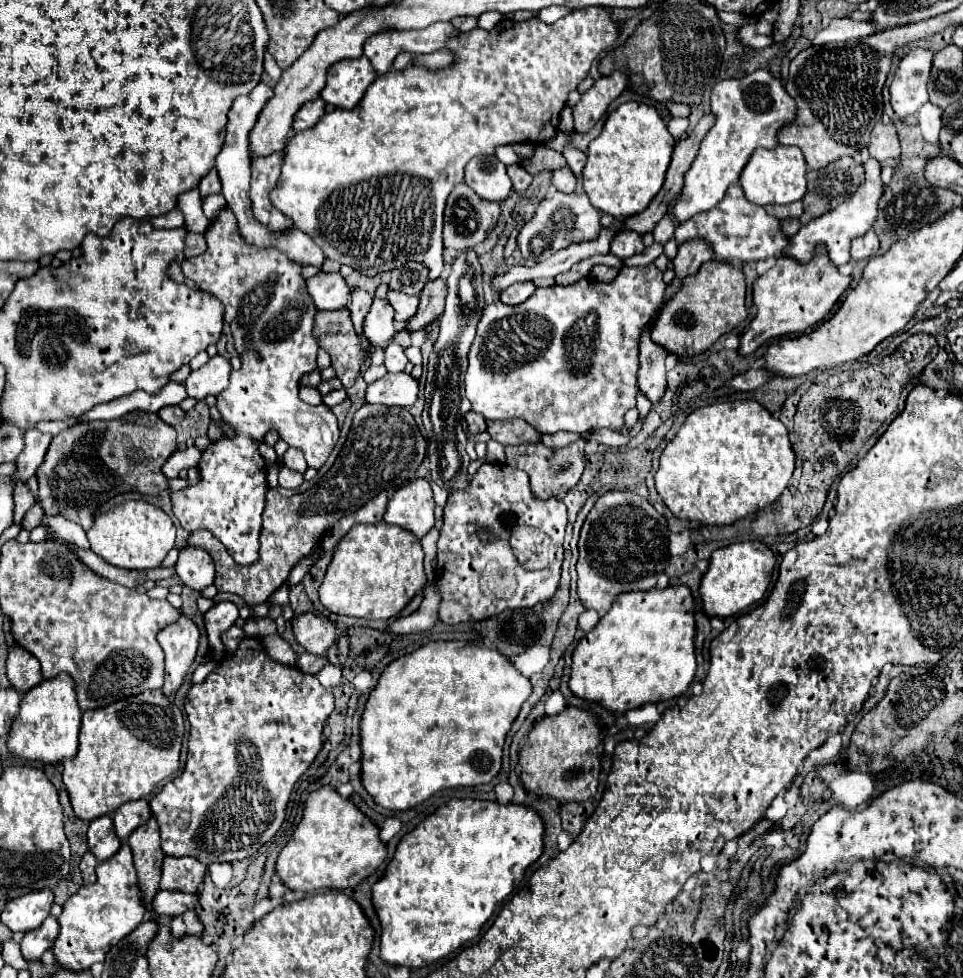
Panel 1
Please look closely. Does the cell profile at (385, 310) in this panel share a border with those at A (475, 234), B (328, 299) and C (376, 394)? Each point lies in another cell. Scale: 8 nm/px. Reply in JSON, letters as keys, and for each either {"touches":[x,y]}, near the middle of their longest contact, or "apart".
{"A":"apart","B":"apart","C":"apart"}

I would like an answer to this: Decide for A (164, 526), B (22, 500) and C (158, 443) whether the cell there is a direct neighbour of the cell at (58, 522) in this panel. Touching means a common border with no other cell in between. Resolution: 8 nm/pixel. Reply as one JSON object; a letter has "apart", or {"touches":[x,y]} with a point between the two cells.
{"A":{"touches":[87,539]},"B":"apart","C":{"touches":[69,519]}}

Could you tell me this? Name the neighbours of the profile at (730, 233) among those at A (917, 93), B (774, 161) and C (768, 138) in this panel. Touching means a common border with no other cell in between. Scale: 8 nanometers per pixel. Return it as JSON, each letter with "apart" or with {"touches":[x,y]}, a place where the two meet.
{"A":"apart","B":{"touches":[749,199]},"C":{"touches":[711,207]}}

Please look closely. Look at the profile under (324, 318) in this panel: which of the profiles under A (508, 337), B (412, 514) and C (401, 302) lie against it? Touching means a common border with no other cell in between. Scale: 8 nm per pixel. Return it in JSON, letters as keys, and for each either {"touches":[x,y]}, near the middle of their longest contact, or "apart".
{"A":"apart","B":"apart","C":"apart"}

